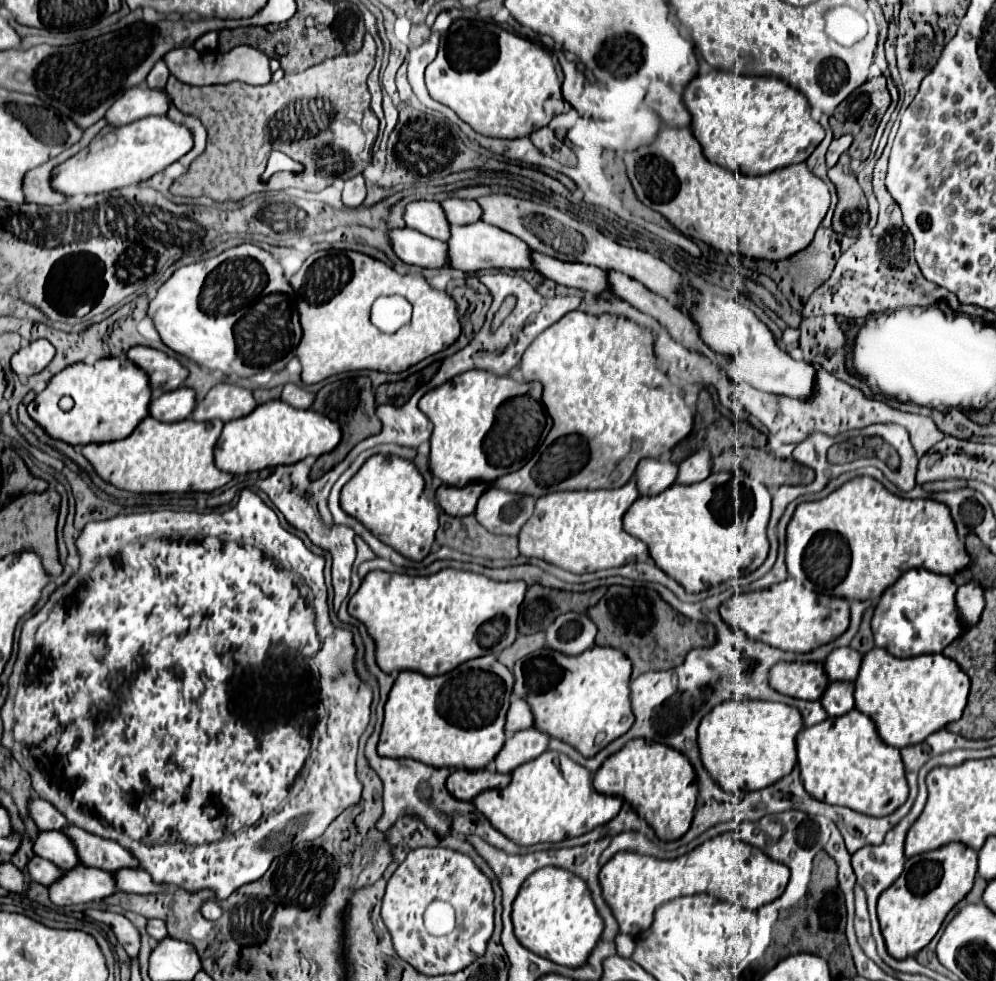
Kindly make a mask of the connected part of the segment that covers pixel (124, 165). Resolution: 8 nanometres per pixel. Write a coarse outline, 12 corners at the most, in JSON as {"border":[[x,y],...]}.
{"border":[[168,117],[108,125],[58,165],[68,197],[120,189],[192,147]]}

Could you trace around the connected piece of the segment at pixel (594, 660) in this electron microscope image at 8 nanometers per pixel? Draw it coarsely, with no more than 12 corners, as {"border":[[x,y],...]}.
{"border":[[614,647],[514,665],[534,727],[586,757],[634,723]]}

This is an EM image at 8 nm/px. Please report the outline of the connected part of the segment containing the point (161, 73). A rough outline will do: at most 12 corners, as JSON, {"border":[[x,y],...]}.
{"border":[[158,61],[146,77],[151,89],[164,88],[168,71],[164,61]]}

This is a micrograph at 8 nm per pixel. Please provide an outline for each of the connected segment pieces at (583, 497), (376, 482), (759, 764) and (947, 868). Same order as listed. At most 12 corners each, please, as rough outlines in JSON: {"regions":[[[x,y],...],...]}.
{"regions":[[[620,489],[540,497],[520,555],[570,573],[648,561]],[[374,455],[340,505],[422,561],[438,529],[414,461]],[[726,701],[698,727],[704,767],[756,791],[798,763],[796,707]],[[978,853],[906,859],[880,895],[888,953],[914,957],[972,889]]]}

